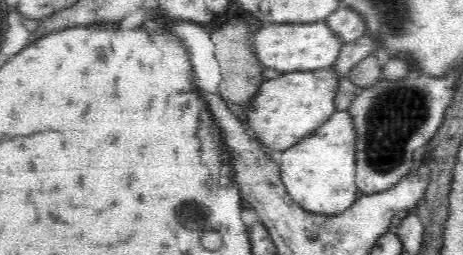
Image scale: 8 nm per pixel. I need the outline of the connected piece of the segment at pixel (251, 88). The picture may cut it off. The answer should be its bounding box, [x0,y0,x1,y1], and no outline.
[209,22,266,113]

